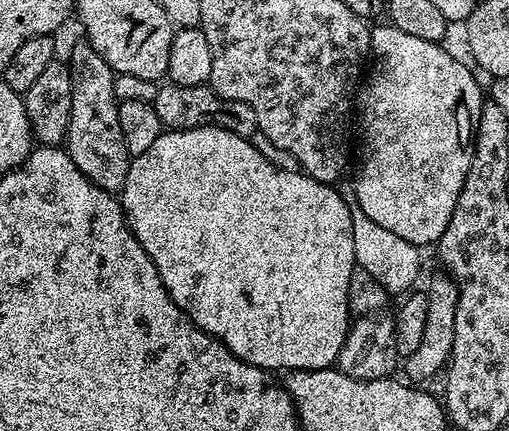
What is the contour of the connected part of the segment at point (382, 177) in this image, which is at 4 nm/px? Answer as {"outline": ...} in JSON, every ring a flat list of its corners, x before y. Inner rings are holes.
{"outline":[[392,23,384,24,377,26,374,24,372,26,369,34,371,64,368,66,367,76,364,78,355,98,355,105,359,113,361,109,361,129,365,132,365,158,361,161,361,170,357,173,357,181,355,180,357,198,359,199,359,207,363,207,363,212,367,214,367,219,379,223,379,227,407,239,407,243,412,245,418,247,432,246,441,238,443,231,447,231,447,223,451,223,451,211,455,211,459,191,463,191,463,179,467,179,467,167,471,167,473,135,479,123,479,111,483,104,481,85,477,82,478,74,468,64,465,66,459,58,452,57,444,49,446,47,444,44,419,39,419,35,407,35,407,31,399,31,399,27,395,27]]}

